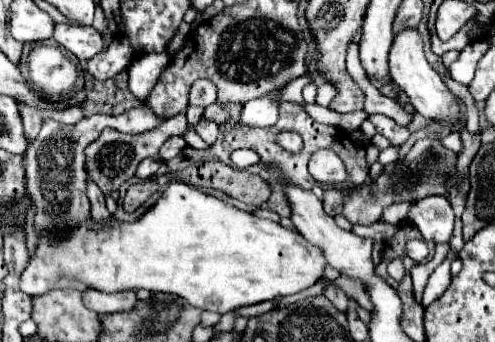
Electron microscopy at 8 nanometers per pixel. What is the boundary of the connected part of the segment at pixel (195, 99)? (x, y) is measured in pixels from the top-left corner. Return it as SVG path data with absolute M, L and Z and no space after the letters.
M198 80L190 88L190 104L192 106L210 106L216 100L216 90L210 80Z

